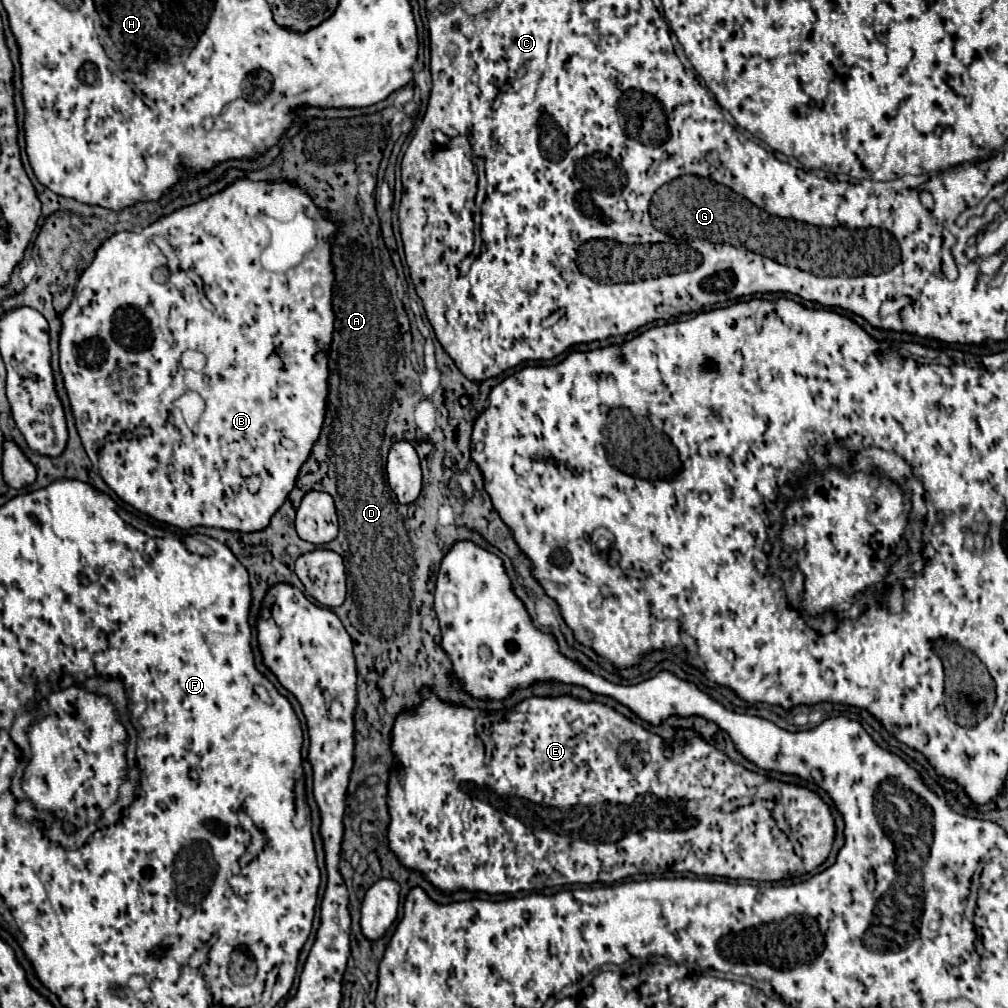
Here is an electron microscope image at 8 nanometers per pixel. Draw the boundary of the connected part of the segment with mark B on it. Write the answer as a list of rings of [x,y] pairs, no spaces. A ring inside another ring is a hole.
[[[238,179],[238,181],[234,181],[234,183],[232,183],[232,185],[228,185],[228,187],[226,187],[226,189],[224,189],[224,191],[222,191],[222,193],[218,193],[218,195],[212,195],[212,197],[208,197],[208,199],[204,199],[204,201],[200,201],[200,203],[196,203],[196,205],[190,205],[190,207],[182,207],[182,209],[178,209],[178,211],[174,211],[174,213],[172,213],[172,215],[166,215],[166,217],[162,217],[162,219],[158,219],[158,221],[156,221],[156,223],[152,223],[152,225],[150,225],[150,227],[146,227],[146,229],[144,229],[144,231],[140,231],[140,233],[132,233],[132,231],[130,231],[130,233],[128,233],[128,231],[122,231],[122,233],[116,233],[116,235],[114,235],[114,237],[110,237],[110,239],[108,239],[108,241],[104,241],[104,245],[102,245],[102,247],[100,247],[100,249],[98,249],[98,251],[96,251],[96,257],[94,257],[94,261],[92,261],[92,265],[90,265],[90,267],[88,267],[88,269],[86,269],[86,271],[84,271],[84,273],[82,273],[82,277],[80,277],[80,281],[78,281],[78,285],[76,285],[76,297],[74,297],[74,299],[72,299],[72,305],[70,305],[70,307],[68,307],[68,309],[66,309],[66,311],[64,311],[64,317],[62,317],[62,331],[60,331],[60,369],[62,369],[62,375],[64,375],[64,385],[66,385],[66,391],[68,391],[68,399],[70,399],[70,405],[72,405],[72,413],[74,413],[74,417],[76,417],[76,429],[78,429],[78,433],[80,433],[80,437],[82,437],[82,443],[84,443],[84,449],[86,449],[86,453],[88,453],[88,457],[90,457],[90,461],[92,461],[92,463],[94,463],[94,467],[96,467],[96,469],[98,469],[98,473],[100,473],[100,477],[102,477],[102,479],[104,479],[104,483],[106,483],[106,485],[108,485],[108,487],[110,487],[110,489],[112,489],[112,491],[114,491],[114,493],[116,493],[116,495],[118,495],[118,497],[120,497],[120,499],[122,499],[122,501],[124,501],[124,503],[128,503],[128,505],[132,505],[132,507],[134,507],[134,509],[138,509],[138,511],[140,511],[140,513],[146,513],[146,515],[150,515],[150,517],[152,517],[152,519],[158,519],[158,521],[164,521],[164,523],[170,523],[170,525],[176,525],[176,527],[180,527],[180,529],[190,529],[190,527],[198,527],[198,525],[204,525],[204,527],[218,527],[218,529],[232,529],[232,531],[248,531],[248,529],[264,529],[264,525],[268,525],[268,517],[272,517],[272,513],[276,513],[276,509],[278,509],[278,507],[280,507],[280,505],[282,505],[282,503],[284,503],[284,497],[288,497],[288,493],[290,493],[290,491],[292,491],[292,489],[294,489],[294,483],[296,483],[296,473],[298,473],[298,471],[300,471],[300,465],[304,465],[304,461],[306,461],[306,459],[308,459],[308,453],[310,453],[310,451],[312,451],[312,445],[314,445],[314,441],[316,441],[316,437],[318,437],[318,435],[320,435],[320,429],[322,429],[322,421],[324,421],[324,413],[326,413],[326,405],[324,405],[324,397],[326,397],[326,395],[328,395],[328,365],[326,365],[326,363],[328,363],[328,359],[326,359],[326,345],[328,345],[328,341],[330,341],[330,337],[328,337],[328,333],[332,333],[332,303],[330,303],[330,299],[332,299],[332,291],[333,291],[333,287],[334,287],[334,283],[335,283],[335,277],[334,277],[334,270],[333,270],[333,267],[332,267],[332,253],[331,253],[331,246],[332,246],[332,243],[333,243],[333,242],[334,242],[334,223],[332,223],[332,220],[331,220],[331,219],[330,219],[330,218],[329,218],[329,217],[328,217],[328,216],[327,216],[327,215],[326,215],[326,213],[325,213],[325,212],[323,212],[323,211],[321,211],[321,210],[320,210],[320,209],[318,209],[318,207],[316,207],[316,205],[315,205],[315,203],[314,203],[314,201],[313,201],[313,200],[312,200],[312,199],[310,199],[310,195],[306,195],[306,193],[304,193],[304,191],[302,191],[302,189],[298,189],[298,187],[292,187],[292,185],[288,185],[288,183],[266,183],[266,181],[264,181],[264,183],[254,183],[254,181],[246,181],[246,179]],[[268,221],[278,221],[278,227],[280,227],[280,223],[284,223],[284,235],[282,235],[282,233],[280,233],[280,241],[282,241],[282,245],[284,245],[284,247],[294,247],[294,251],[292,251],[292,249],[286,249],[286,253],[284,253],[284,257],[282,257],[282,261],[294,261],[294,265],[292,265],[292,267],[294,267],[294,269],[290,269],[290,271],[288,271],[288,273],[270,273],[270,271],[268,271],[268,269],[266,269],[266,267],[264,267],[264,265],[260,265],[260,257],[262,257],[262,251],[264,251],[264,247],[266,247],[266,245],[268,245],[268,241],[272,241],[272,239],[276,239],[276,237],[278,237],[278,235],[276,235],[276,233],[274,233],[274,231],[272,231],[272,229],[270,229],[270,227],[268,227]],[[152,237],[162,237],[162,239],[166,239],[166,241],[168,241],[168,243],[170,243],[170,245],[172,245],[172,249],[174,249],[174,253],[176,253],[176,257],[178,257],[178,259],[180,259],[180,263],[178,263],[178,271],[172,271],[172,273],[170,273],[170,271],[168,271],[168,269],[166,269],[166,257],[164,257],[164,255],[162,255],[162,253],[160,253],[160,249],[158,249],[158,247],[156,247],[156,245],[154,245],[154,241],[152,241]],[[160,271],[168,271],[168,273],[164,273],[164,275],[166,275],[166,279],[156,279],[156,275],[162,275],[162,273],[160,273]],[[204,297],[206,297],[206,299],[208,299],[208,301],[210,301],[210,303],[212,303],[212,309],[206,309],[206,307],[204,307],[204,305],[202,305],[202,303],[204,303]],[[186,349],[200,349],[200,351],[202,351],[202,353],[204,353],[204,355],[206,355],[206,357],[208,357],[208,363],[206,363],[206,369],[204,369],[204,371],[202,371],[202,373],[194,373],[194,371],[188,371],[188,369],[184,369],[184,367],[182,367],[182,365],[180,365],[180,355],[182,355],[182,353],[184,353],[184,351],[186,351]],[[184,391],[198,391],[198,393],[200,393],[200,395],[202,395],[202,399],[204,399],[204,401],[206,401],[206,409],[204,409],[204,413],[202,413],[202,417],[200,417],[200,421],[198,421],[198,423],[196,423],[196,427],[192,427],[192,429],[190,429],[190,427],[186,427],[186,423],[184,423],[184,419],[182,419],[182,413],[180,413],[180,409],[176,409],[176,407],[174,407],[174,401],[176,401],[176,399],[178,399],[178,397],[180,397],[180,395],[184,395]],[[248,475],[260,475],[260,479],[262,479],[262,485],[260,485],[260,489],[258,489],[258,493],[248,493],[248,491],[246,491],[246,487],[244,487],[244,477],[248,477]]]

